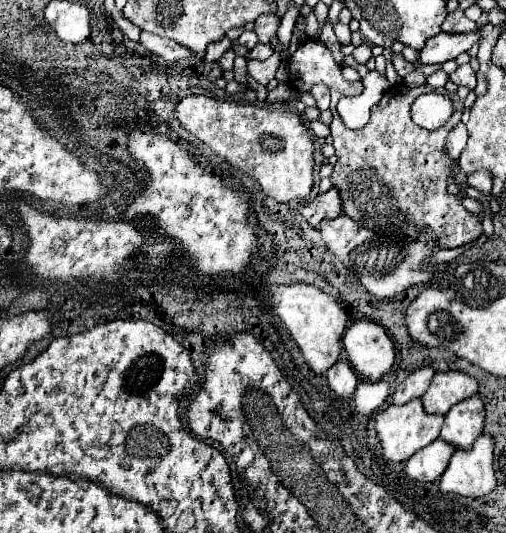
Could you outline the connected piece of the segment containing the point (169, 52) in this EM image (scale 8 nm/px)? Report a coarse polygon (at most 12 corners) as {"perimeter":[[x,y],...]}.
{"perimeter":[[141,31],[139,43],[165,61],[189,57],[179,43]]}

